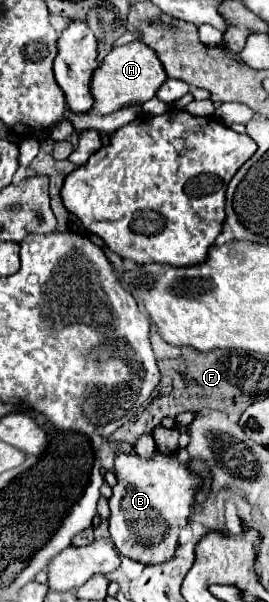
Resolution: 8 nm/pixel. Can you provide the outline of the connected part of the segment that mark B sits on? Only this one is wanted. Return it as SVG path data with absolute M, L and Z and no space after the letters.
M134 450L130 452L116 452L114 454L114 474L116 486L112 488L110 496L110 536L118 554L142 562L142 564L162 564L170 560L178 546L178 532L188 526L188 516L192 514L192 504L196 494L202 488L202 476L190 470L188 464L180 462L176 452L162 454L156 450L156 456L142 458Z

